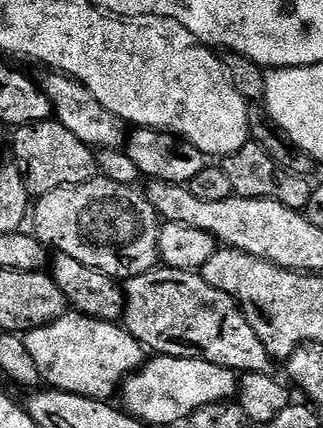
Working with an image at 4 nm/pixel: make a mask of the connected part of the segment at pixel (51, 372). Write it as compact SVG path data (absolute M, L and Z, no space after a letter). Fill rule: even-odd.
M75 311L65 312L64 316L48 325L29 329L27 333L23 334L23 338L26 343L26 351L30 351L34 364L38 367L41 382L47 383L51 388L61 389L63 393L73 393L83 397L112 399L115 393L117 396L121 382L135 373L146 361L144 346L138 339L134 339L134 335L128 333L123 324L101 321L99 317L87 317L85 313Z

